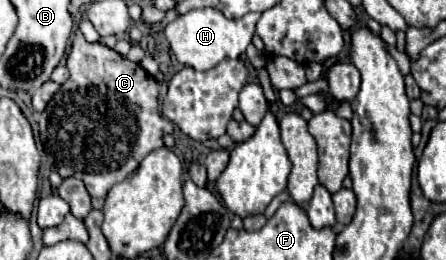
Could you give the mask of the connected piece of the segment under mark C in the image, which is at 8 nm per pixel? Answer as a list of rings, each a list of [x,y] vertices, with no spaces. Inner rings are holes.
[[[76,31],[72,41],[68,69],[70,79],[62,85],[64,95],[52,99],[38,117],[40,141],[44,145],[52,171],[56,171],[60,177],[76,177],[84,181],[92,197],[104,199],[110,187],[124,181],[150,151],[164,145],[162,137],[174,131],[174,123],[160,115],[160,85],[150,73],[146,73],[138,63],[132,63],[126,57],[118,55],[104,43],[88,43],[80,31]]]

